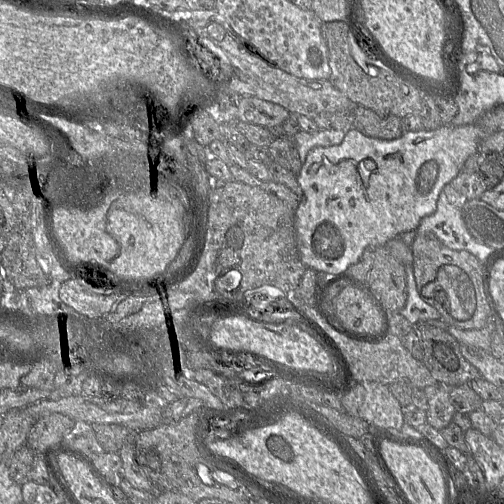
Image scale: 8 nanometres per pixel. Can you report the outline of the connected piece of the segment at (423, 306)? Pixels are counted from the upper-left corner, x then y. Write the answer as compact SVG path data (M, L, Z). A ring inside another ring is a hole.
M405 266L406 268L406 285L407 300L402 309L399 310L412 325L426 320L440 319L438 311L426 303L418 293L416 281L414 277L413 266Z

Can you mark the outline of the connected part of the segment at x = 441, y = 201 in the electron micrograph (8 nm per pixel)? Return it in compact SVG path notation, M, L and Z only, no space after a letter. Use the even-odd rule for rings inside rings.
M442 189L433 214L421 219L416 233L431 232L446 247L452 250L466 250L479 259L482 265L497 248L476 240L468 231L461 209L451 205Z

